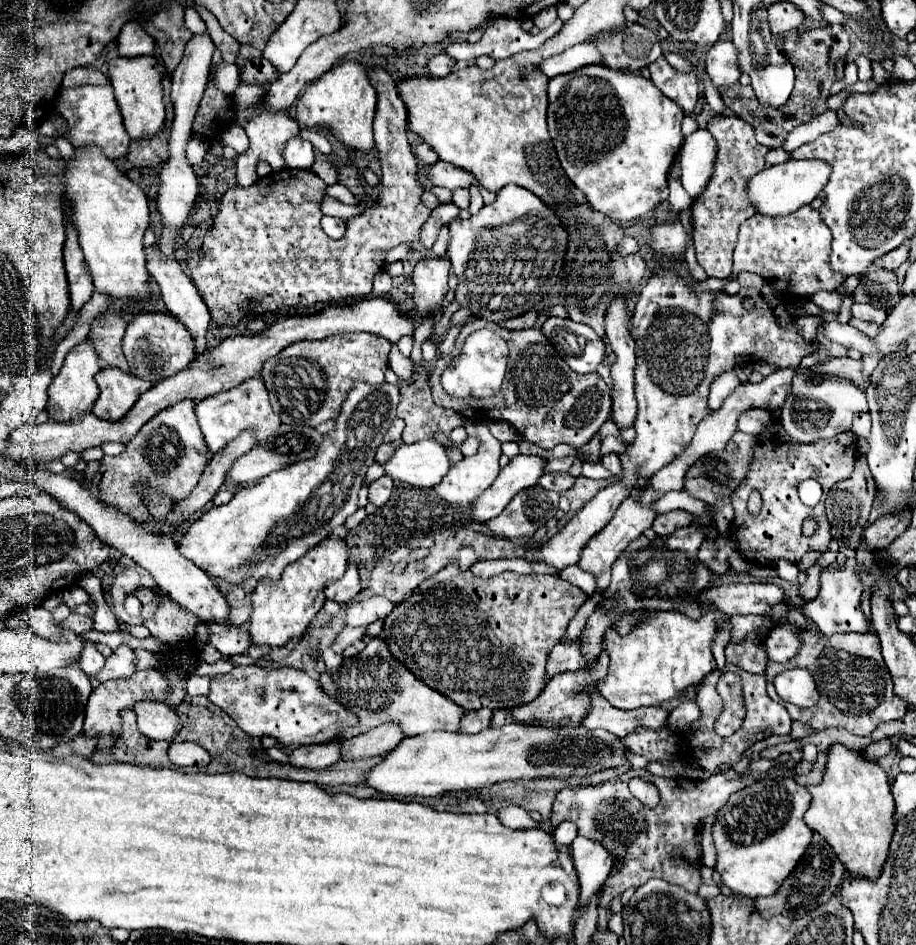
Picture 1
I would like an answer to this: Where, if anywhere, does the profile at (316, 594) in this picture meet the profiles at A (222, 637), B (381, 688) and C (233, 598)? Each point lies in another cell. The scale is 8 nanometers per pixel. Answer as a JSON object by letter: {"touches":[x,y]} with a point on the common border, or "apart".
{"A":{"touches":[248,636]},"B":"apart","C":{"touches":[251,602]}}

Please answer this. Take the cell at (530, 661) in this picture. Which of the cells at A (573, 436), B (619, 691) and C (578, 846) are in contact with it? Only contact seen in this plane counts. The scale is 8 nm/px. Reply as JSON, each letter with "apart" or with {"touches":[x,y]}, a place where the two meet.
{"A":"apart","B":"apart","C":"apart"}

